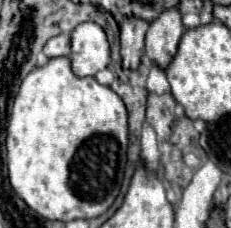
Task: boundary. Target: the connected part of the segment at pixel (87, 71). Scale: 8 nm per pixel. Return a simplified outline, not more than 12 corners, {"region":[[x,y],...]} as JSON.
{"region":[[102,26],[74,28],[70,60],[76,76],[110,64]]}

